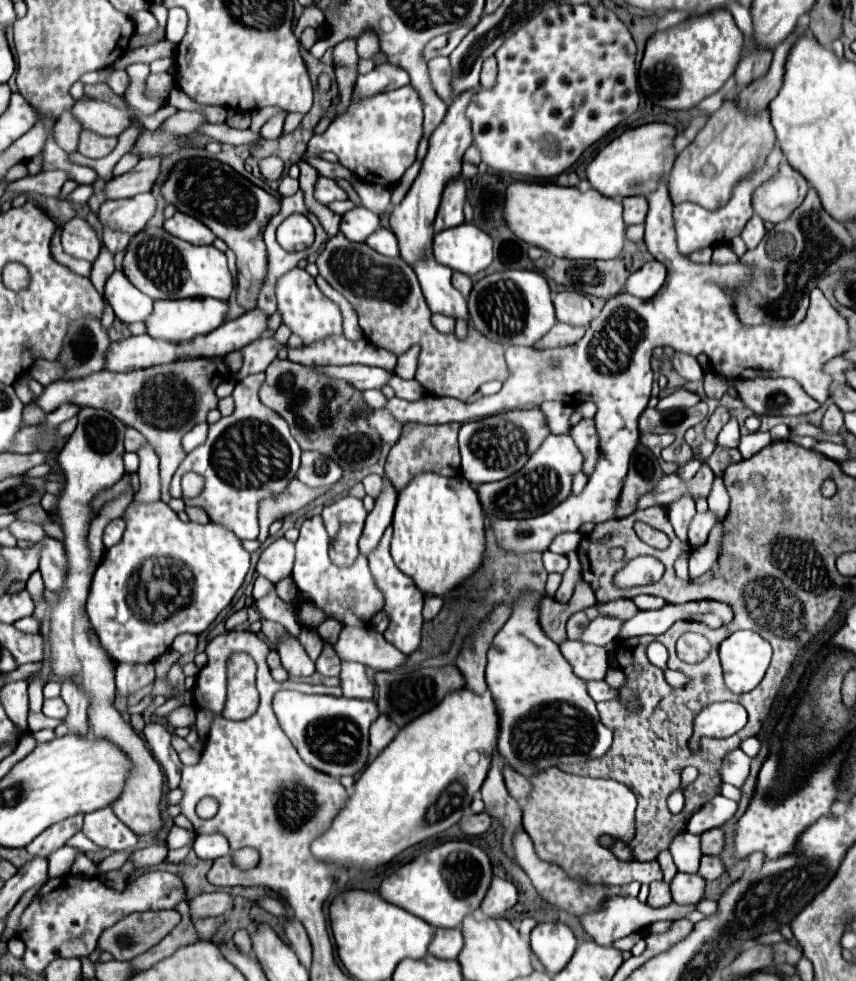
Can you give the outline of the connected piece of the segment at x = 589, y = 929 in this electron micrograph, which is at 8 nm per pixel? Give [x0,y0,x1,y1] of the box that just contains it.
[581,898,696,946]

